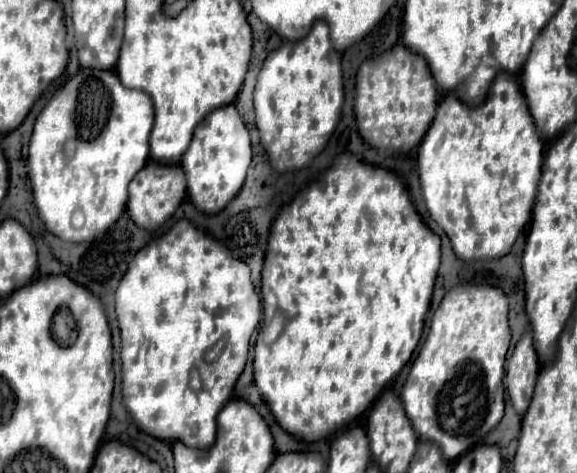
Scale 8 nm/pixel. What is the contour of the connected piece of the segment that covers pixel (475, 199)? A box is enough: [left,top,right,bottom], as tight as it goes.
[417,73,543,259]

